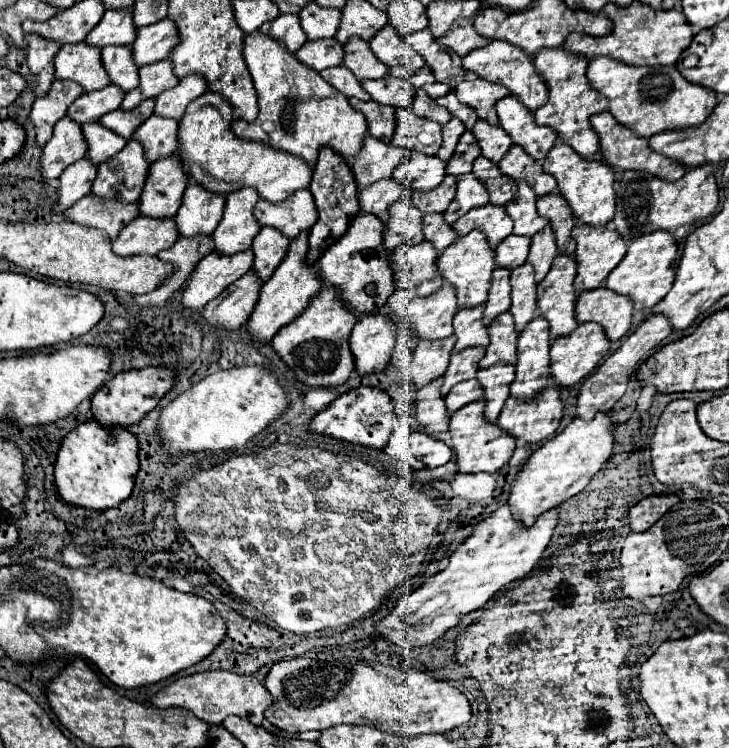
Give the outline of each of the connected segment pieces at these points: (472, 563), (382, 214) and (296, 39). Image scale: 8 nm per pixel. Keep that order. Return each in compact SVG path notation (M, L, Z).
M507 503L495 509L475 525L473 533L461 545L457 545L445 571L429 577L419 589L399 599L397 607L377 623L377 635L391 639L403 649L421 647L439 639L449 627L459 623L461 615L483 607L501 587L525 577L535 567L557 527L559 509L561 507L541 513L531 527L523 527L523 523L511 515Z
M383 179L383 181L377 181L375 185L359 191L357 199L359 199L359 205L361 205L361 213L365 215L375 215L379 217L383 223L389 221L389 205L393 205L393 201L399 199L403 187L397 185L397 181L393 179Z
M279 15L277 19L263 23L259 27L259 33L269 35L275 41L281 41L289 53L297 53L297 49L301 49L307 43L297 15Z

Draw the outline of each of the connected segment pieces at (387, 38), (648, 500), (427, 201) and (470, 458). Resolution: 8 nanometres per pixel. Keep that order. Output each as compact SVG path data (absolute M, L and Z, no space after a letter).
M387 23L383 29L377 31L377 35L369 41L375 57L389 65L403 65L409 69L421 69L425 65L423 57L411 49L411 45L407 45L407 41L403 37L399 37L399 33L395 33L395 29Z
M651 495L641 499L637 505L629 509L629 521L633 531L645 531L655 525L675 503L679 501L677 495Z
M445 175L443 183L427 193L413 193L413 203L421 213L443 213L447 209L447 205L453 201L455 197L455 179L451 175Z
M481 397L475 403L469 403L451 415L449 445L455 453L459 473L479 473L479 471L497 473L509 463L515 451L515 439L503 429L499 429L497 425L491 425L483 419L483 405L485 405L485 399Z

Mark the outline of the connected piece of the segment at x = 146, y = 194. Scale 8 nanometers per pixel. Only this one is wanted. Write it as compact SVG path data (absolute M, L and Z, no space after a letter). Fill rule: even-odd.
M175 155L151 163L141 199L137 203L139 215L153 219L175 217L185 187L187 175Z

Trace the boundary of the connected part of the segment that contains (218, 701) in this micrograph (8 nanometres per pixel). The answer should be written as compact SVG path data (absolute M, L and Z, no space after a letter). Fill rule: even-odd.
M225 669L179 677L169 687L165 687L155 697L151 697L151 703L155 707L183 707L183 709L193 711L197 717L203 717L203 721L211 725L219 725L229 715L237 715L251 721L253 725L261 725L261 721L265 719L263 713L271 705L271 701L273 699L271 699L269 689L261 681L257 681L257 677L239 675Z

